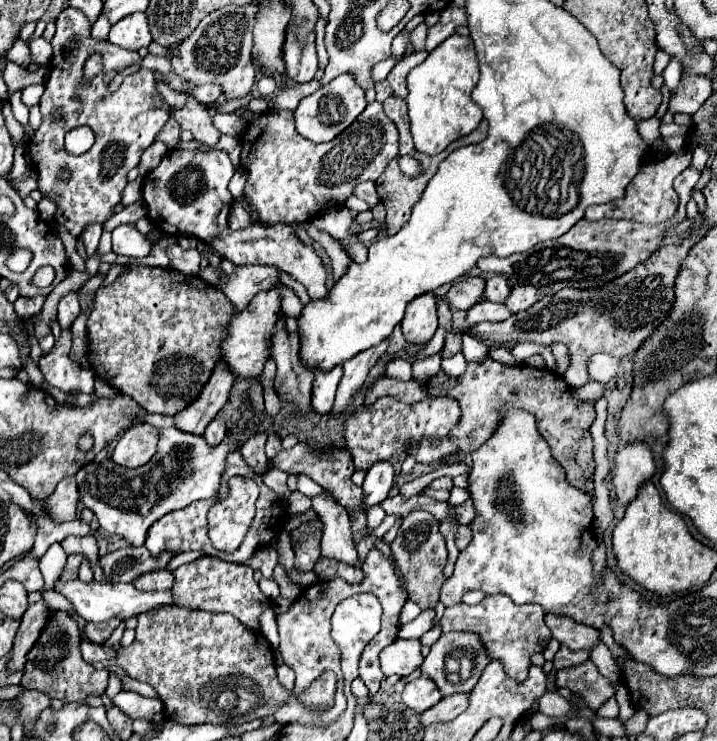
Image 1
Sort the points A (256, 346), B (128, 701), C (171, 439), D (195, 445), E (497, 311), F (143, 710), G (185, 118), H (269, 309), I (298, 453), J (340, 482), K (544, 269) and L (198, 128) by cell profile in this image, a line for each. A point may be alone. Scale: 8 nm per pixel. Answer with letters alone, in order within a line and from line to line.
A H
B F
C D
E
G L
I J
K

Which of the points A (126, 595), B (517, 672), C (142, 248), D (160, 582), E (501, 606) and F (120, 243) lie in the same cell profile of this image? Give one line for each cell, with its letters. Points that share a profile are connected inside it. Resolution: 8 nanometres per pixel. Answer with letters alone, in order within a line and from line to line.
A
B E
C F
D

